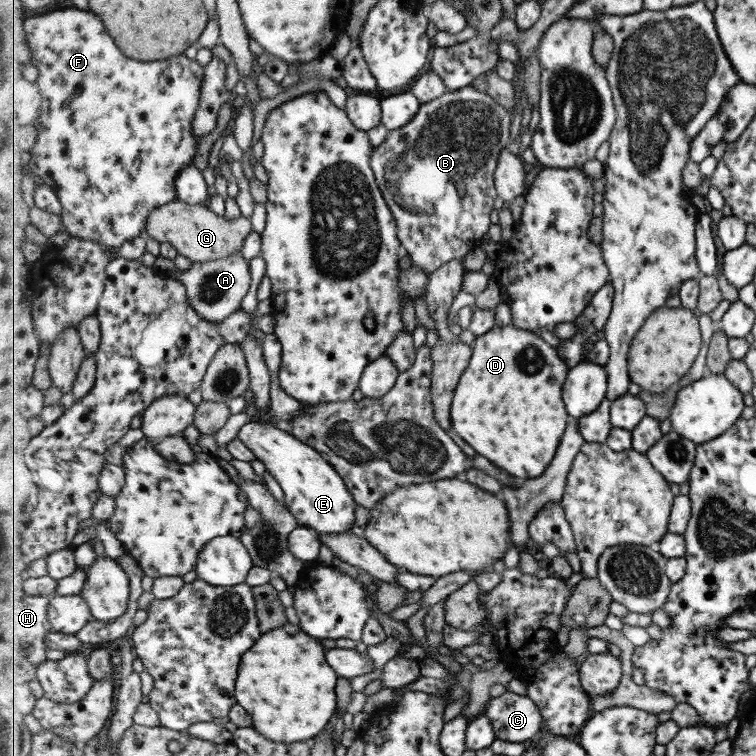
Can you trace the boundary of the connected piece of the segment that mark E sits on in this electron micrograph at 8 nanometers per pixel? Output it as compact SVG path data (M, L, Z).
M263 416L263 419L258 420L251 418L248 424L241 427L237 438L253 450L256 460L266 466L266 470L282 486L286 504L299 525L313 528L320 534L351 531L355 522L354 493L318 449L277 428L271 416Z

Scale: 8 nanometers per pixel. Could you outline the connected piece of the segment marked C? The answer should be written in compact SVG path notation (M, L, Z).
M507 691L492 697L486 715L501 740L530 744L546 728L543 714L531 697Z

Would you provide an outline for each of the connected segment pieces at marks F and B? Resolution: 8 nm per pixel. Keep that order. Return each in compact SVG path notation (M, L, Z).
M76 7L51 9L49 12L28 14L24 21L24 37L19 40L23 46L32 52L31 74L35 77L41 95L43 95L43 108L41 116L37 118L33 129L29 132L27 141L27 176L29 182L42 183L58 193L63 210L61 219L63 227L71 236L95 240L109 247L120 248L127 241L135 237L145 235L147 220L151 212L164 205L178 200L177 182L179 173L183 168L191 166L199 139L194 134L195 115L198 114L199 103L203 96L203 79L206 78L206 68L196 59L191 60L185 54L168 60L141 61L127 58L115 44L115 40L109 36L105 24L91 14L89 10Z
M469 85L456 91L449 91L443 96L439 96L439 98L431 100L431 102L422 104L411 123L403 126L403 128L390 129L387 140L380 147L374 148L374 155L371 156L371 166L374 169L378 185L382 188L383 197L386 198L387 204L390 205L390 209L394 212L395 220L398 221L398 235L402 240L402 246L407 250L411 262L419 266L419 268L423 268L423 272L435 272L443 264L447 264L451 260L457 260L457 258L463 260L471 250L479 247L482 239L486 238L487 230L491 226L491 212L493 212L495 200L498 197L493 174L495 174L495 168L497 168L497 160L511 142L513 122L514 116L505 106L499 104L487 92L481 93Z

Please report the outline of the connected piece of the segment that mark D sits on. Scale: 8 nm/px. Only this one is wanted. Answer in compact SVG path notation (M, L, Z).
M515 324L495 325L487 334L476 338L473 345L474 355L459 381L452 404L453 430L457 430L457 434L463 436L481 456L505 468L509 474L523 478L522 481L543 476L551 460L555 459L571 420L563 401L563 389L570 374L567 360L563 360L557 349L537 333Z

